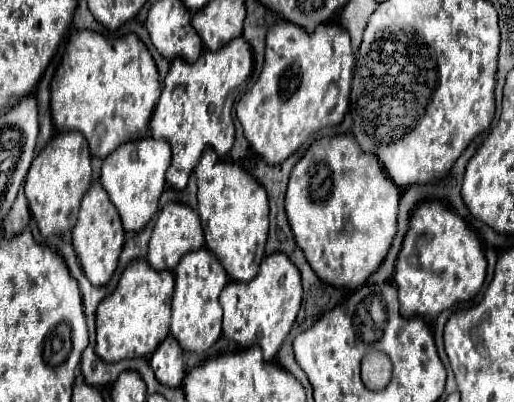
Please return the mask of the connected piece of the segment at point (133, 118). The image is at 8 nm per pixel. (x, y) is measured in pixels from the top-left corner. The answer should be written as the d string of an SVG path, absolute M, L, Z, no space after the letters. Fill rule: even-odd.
M76 31L68 39L66 51L62 55L62 61L56 69L56 75L50 85L52 121L58 131L80 131L90 145L90 153L100 159L106 159L118 145L122 145L126 141L136 141L136 139L142 139L148 135L148 123L150 123L154 105L158 103L160 91L162 89L160 89L160 81L158 81L156 63L152 59L150 51L146 49L146 45L134 33L130 33L122 39L110 41L96 31ZM98 121L102 121L106 125L106 135L102 139L96 139L92 133L92 129Z

